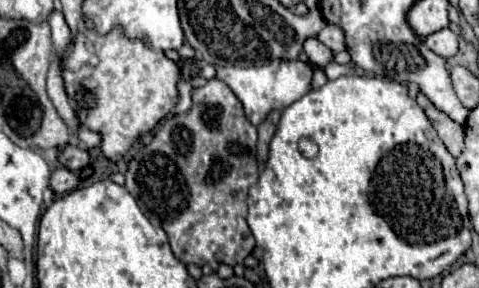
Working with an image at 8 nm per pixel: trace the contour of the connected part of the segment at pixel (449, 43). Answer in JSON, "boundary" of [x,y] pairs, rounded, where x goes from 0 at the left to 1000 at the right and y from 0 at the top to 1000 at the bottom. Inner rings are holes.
{"boundary":[[[937,97],[904,111],[887,132],[887,160],[925,201],[942,201],[958,174],[958,125]]]}

